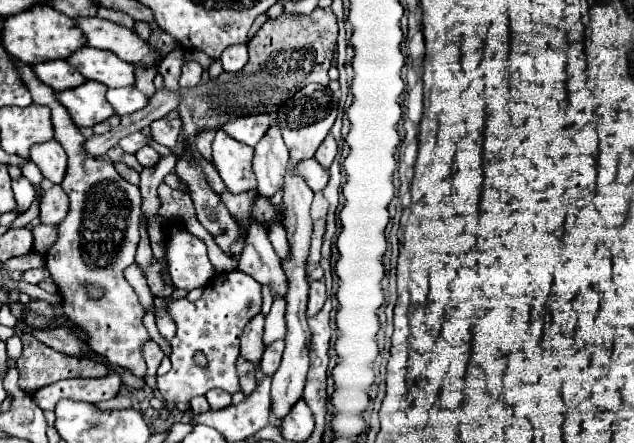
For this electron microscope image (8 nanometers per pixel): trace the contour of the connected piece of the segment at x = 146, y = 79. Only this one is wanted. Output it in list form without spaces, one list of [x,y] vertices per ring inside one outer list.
[[[136,66],[136,88],[148,96],[148,98],[156,92],[154,78],[157,73],[158,71],[155,68],[144,70],[142,66]]]

